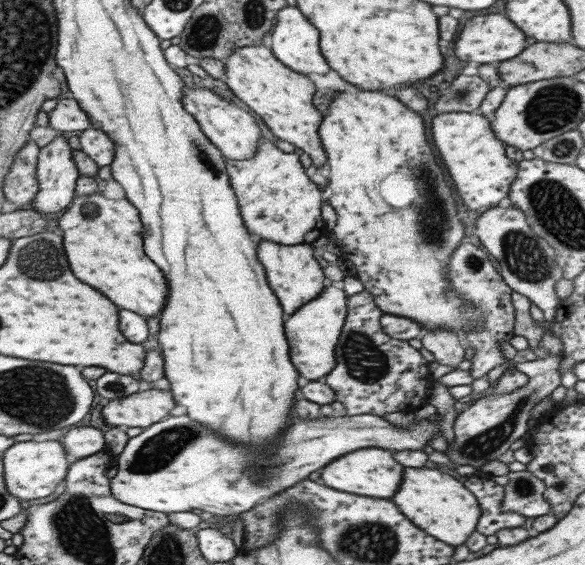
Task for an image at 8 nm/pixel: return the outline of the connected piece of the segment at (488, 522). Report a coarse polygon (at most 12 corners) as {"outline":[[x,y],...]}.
{"outline":[[490,476],[460,480],[477,500],[477,531],[493,535],[525,523],[522,515],[500,510],[503,488]]}

